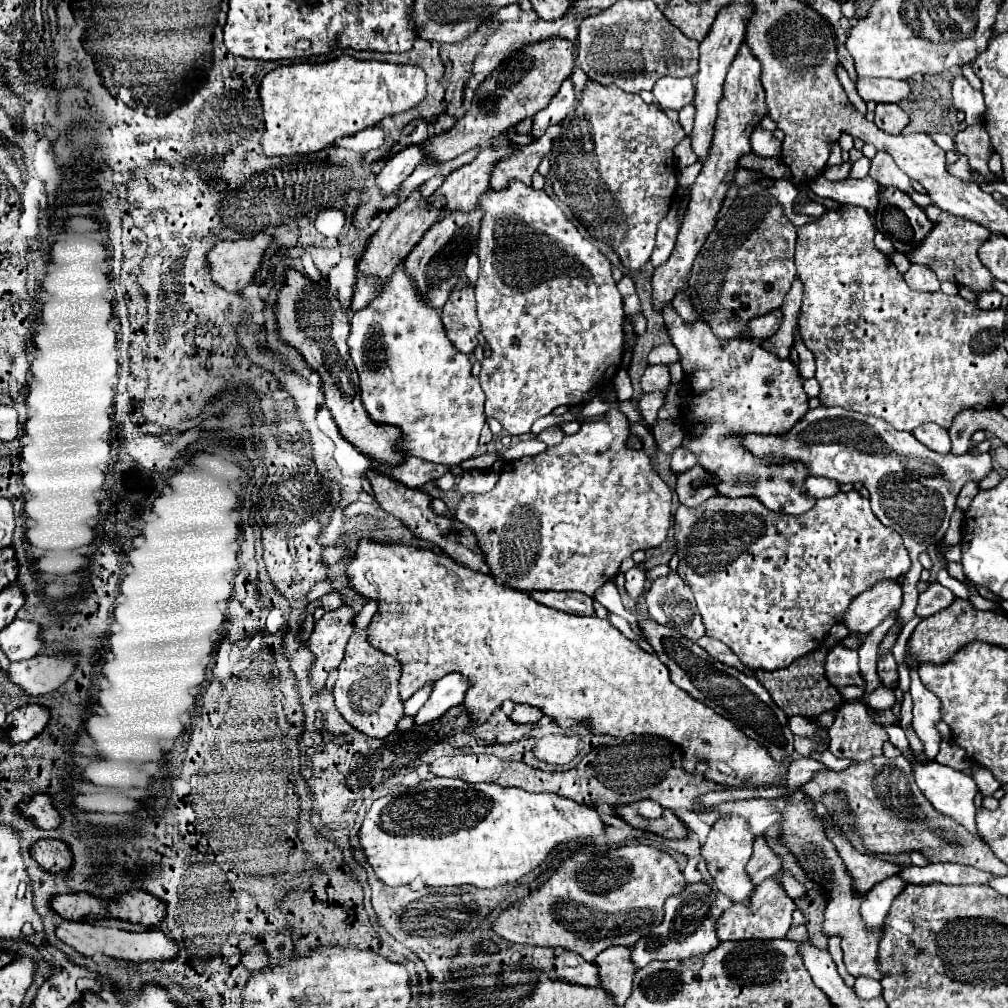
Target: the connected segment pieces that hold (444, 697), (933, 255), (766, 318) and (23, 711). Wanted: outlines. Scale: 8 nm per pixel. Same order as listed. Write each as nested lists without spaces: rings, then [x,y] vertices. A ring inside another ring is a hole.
[[[448,673],[446,677],[438,679],[434,683],[430,699],[414,715],[416,725],[424,725],[424,723],[430,723],[430,721],[438,719],[450,707],[460,705],[464,695],[466,695],[466,677],[462,677],[462,673]]]
[[[948,215],[934,225],[930,235],[922,241],[922,245],[918,245],[918,249],[914,253],[908,255],[908,259],[910,259],[910,263],[930,267],[940,281],[950,281],[956,285],[970,287],[974,293],[992,291],[994,275],[982,265],[982,261],[978,257],[978,249],[988,241],[988,237],[990,237],[990,231],[984,229],[982,225],[962,219],[962,217]]]
[[[774,309],[768,315],[762,315],[754,321],[750,321],[750,333],[748,337],[766,339],[778,331],[778,325],[782,325],[782,309]]]
[[[32,703],[32,705],[14,709],[6,717],[6,725],[2,725],[2,729],[6,731],[12,743],[24,743],[36,737],[38,733],[42,733],[48,721],[50,721],[50,709],[44,705]]]

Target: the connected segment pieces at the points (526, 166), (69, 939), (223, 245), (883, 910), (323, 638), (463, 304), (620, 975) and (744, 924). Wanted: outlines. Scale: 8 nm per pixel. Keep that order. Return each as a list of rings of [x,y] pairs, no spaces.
[[[542,135],[534,143],[520,147],[518,153],[500,161],[492,173],[490,187],[506,189],[506,185],[510,181],[522,181],[524,185],[530,185],[532,175],[538,169],[540,161],[544,159],[546,153],[550,153],[550,143],[552,143],[552,139],[548,135]]]
[[[58,921],[58,929],[56,935],[68,943],[70,947],[74,947],[76,951],[80,951],[82,955],[94,955],[104,953],[108,957],[118,957],[118,959],[126,959],[126,961],[168,961],[168,959],[176,959],[180,955],[180,943],[174,939],[168,939],[162,931],[158,929],[150,929],[150,931],[124,931],[124,929],[110,929],[110,927],[94,927],[90,923],[82,923],[82,921]]]
[[[266,233],[240,241],[218,241],[206,255],[212,281],[228,291],[242,291],[256,277],[272,241],[274,237]]]
[[[884,879],[874,885],[862,899],[860,915],[868,931],[878,931],[884,925],[884,917],[892,905],[892,899],[902,891],[904,881],[900,879]]]
[[[342,605],[334,611],[324,613],[320,621],[316,621],[314,631],[310,635],[310,649],[314,653],[314,663],[310,667],[310,677],[314,681],[314,689],[322,689],[328,673],[340,665],[346,649],[346,641],[356,633],[354,623],[356,611],[350,605]]]
[[[468,283],[460,291],[452,291],[450,299],[442,307],[442,323],[446,327],[448,339],[462,353],[472,353],[478,345],[480,323],[476,317],[476,301],[474,301],[474,285]]]
[[[612,945],[596,957],[596,965],[602,975],[602,987],[614,995],[618,1005],[624,1005],[632,991],[636,969],[630,961],[630,953],[632,949],[626,949],[624,945]]]
[[[780,869],[774,877],[768,877],[766,881],[762,881],[754,893],[750,895],[750,905],[740,905],[734,903],[728,911],[722,913],[722,917],[718,919],[718,939],[720,941],[730,941],[730,939],[780,939],[786,937],[788,929],[790,929],[790,919],[792,919],[792,911],[796,909],[794,899],[790,899],[784,891],[784,887],[780,885],[780,877],[784,875],[784,869]]]

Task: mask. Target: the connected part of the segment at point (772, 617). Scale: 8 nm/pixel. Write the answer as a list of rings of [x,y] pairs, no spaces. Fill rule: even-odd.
[[[848,491],[848,493],[838,493],[826,499],[818,499],[816,505],[802,515],[784,515],[784,513],[774,513],[770,509],[766,509],[758,499],[754,497],[736,497],[736,499],[728,499],[728,497],[710,497],[706,499],[700,507],[690,509],[686,505],[680,505],[676,515],[674,515],[674,537],[676,537],[676,555],[680,559],[678,565],[678,575],[694,589],[694,597],[696,597],[696,605],[698,611],[704,619],[706,625],[706,635],[712,639],[718,639],[722,643],[726,643],[736,655],[738,659],[750,667],[750,669],[766,669],[766,671],[774,671],[780,667],[788,667],[794,659],[804,657],[806,653],[814,651],[820,647],[820,643],[824,641],[824,635],[828,635],[828,631],[842,621],[842,617],[846,615],[846,609],[850,607],[850,601],[854,597],[858,597],[862,591],[870,589],[876,581],[882,579],[898,579],[902,575],[906,575],[910,571],[910,557],[908,551],[902,543],[902,537],[890,529],[884,527],[876,515],[870,509],[870,501],[860,497],[858,491]]]

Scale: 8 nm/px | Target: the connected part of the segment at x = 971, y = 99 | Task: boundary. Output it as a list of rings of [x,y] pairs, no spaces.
[[[962,73],[954,75],[952,99],[954,99],[954,107],[966,115],[968,125],[974,125],[974,123],[982,121],[984,109],[986,109],[984,97],[982,97],[980,91],[970,87],[970,83],[966,81],[966,77]]]

